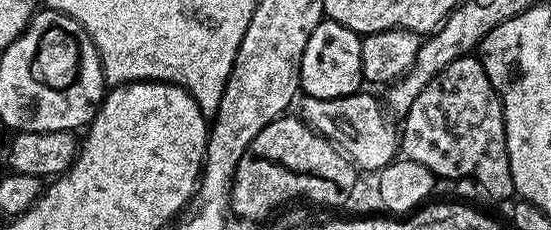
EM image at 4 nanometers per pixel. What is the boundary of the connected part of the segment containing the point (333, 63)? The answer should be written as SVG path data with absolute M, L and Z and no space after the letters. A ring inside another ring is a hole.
M322 21L309 35L307 45L303 49L301 62L300 90L305 95L320 99L334 99L358 94L362 90L361 77L361 41L351 29L332 21Z

